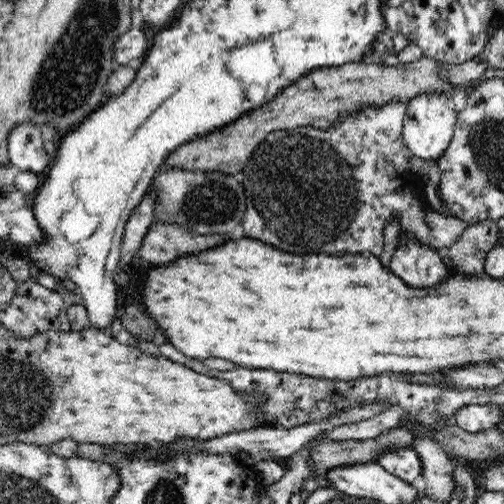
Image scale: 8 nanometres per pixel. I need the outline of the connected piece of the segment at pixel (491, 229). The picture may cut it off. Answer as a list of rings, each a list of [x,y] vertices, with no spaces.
[[[478,222],[459,237],[451,248],[441,250],[446,265],[452,272],[472,277],[484,270],[485,256],[492,248],[500,245],[500,228],[496,222]]]

